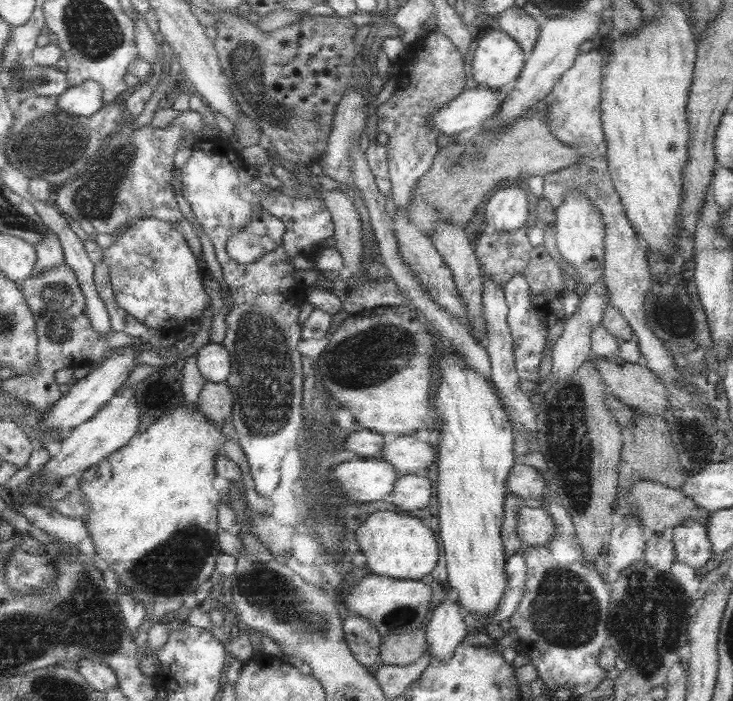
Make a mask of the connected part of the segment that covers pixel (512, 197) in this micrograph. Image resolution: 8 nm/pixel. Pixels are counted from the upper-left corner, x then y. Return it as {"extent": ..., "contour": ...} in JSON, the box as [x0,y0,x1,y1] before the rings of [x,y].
{"extent":[485,186,531,232],"contour":[[[520,186],[498,189],[485,200],[485,221],[498,232],[512,232],[531,222],[528,191]]]}

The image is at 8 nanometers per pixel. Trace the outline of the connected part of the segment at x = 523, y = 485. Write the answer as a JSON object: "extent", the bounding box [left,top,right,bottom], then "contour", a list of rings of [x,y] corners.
{"extent":[507,463,546,500],"contour":[[[516,463],[507,476],[507,492],[522,500],[535,498],[542,500],[546,480],[532,466]]]}

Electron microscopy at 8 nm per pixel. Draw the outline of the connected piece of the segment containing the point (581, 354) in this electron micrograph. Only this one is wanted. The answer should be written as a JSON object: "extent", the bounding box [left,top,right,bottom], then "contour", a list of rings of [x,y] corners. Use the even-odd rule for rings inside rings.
{"extent":[551,279,608,382],"contour":[[[604,279],[588,287],[585,295],[580,298],[579,307],[572,317],[567,318],[566,325],[562,329],[562,336],[552,348],[552,368],[551,373],[554,380],[562,382],[570,378],[581,366],[582,363],[592,358],[590,334],[594,326],[602,322],[605,306],[608,304],[608,293],[606,293],[606,283]]]}

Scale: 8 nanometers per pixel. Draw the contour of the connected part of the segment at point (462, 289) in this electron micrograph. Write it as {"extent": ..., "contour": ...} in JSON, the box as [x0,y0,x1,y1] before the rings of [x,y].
{"extent":[431,220,487,346],"contour":[[[443,220],[437,224],[431,239],[433,240],[433,245],[436,247],[436,251],[443,258],[444,264],[452,272],[456,290],[460,293],[462,303],[465,305],[466,315],[468,315],[468,319],[472,323],[472,328],[469,328],[469,330],[472,332],[474,339],[485,346],[487,336],[486,326],[484,326],[484,316],[482,316],[482,275],[480,275],[481,267],[478,263],[473,244],[468,241],[464,227],[454,226],[453,224],[443,222]]]}

